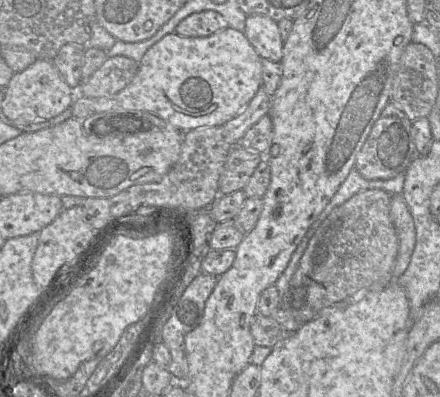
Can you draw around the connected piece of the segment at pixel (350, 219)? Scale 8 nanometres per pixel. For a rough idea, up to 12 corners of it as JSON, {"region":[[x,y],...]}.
{"region":[[359,192],[316,229],[281,301],[301,325],[384,289],[392,194]]}

